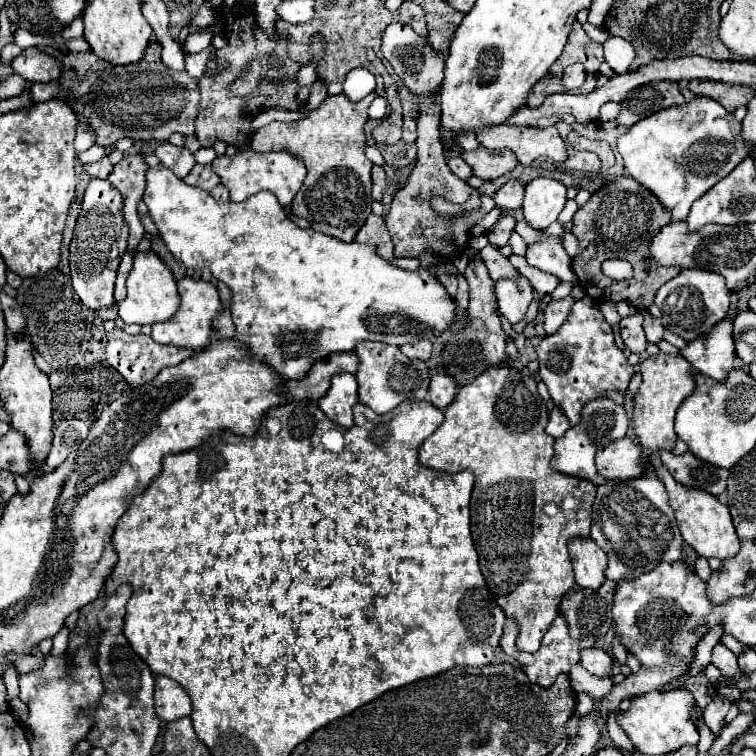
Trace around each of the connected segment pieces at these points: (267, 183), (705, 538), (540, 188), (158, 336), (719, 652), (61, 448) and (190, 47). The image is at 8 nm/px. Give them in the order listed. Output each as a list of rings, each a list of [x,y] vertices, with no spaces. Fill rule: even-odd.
[[[246,149],[246,151],[238,151],[234,157],[222,155],[222,157],[216,157],[212,161],[212,169],[220,175],[222,185],[226,185],[230,189],[230,199],[236,203],[240,203],[240,201],[256,195],[258,191],[266,189],[278,197],[280,205],[290,207],[294,195],[298,193],[298,189],[306,177],[304,163],[286,149],[268,151],[268,153],[256,153],[252,149]]]
[[[653,453],[651,456],[651,462],[654,465],[658,477],[664,481],[666,485],[666,493],[670,497],[670,505],[674,509],[674,515],[676,515],[676,521],[678,521],[678,529],[682,533],[682,539],[700,555],[700,557],[718,557],[718,559],[732,559],[736,557],[738,549],[740,549],[740,543],[738,543],[738,535],[734,531],[734,523],[732,523],[732,517],[730,517],[730,511],[728,511],[728,505],[720,503],[714,495],[710,493],[702,493],[698,489],[688,489],[684,485],[680,485],[670,473],[668,469],[664,469],[664,463],[662,463],[659,453]]]
[[[538,177],[526,183],[524,191],[524,219],[532,229],[546,229],[564,209],[566,187],[560,181]]]
[[[184,277],[182,281],[178,281],[178,293],[182,299],[178,313],[164,323],[154,323],[152,339],[160,345],[176,345],[176,347],[188,347],[188,349],[200,351],[210,343],[210,339],[214,335],[214,319],[222,311],[218,289],[210,281],[202,281],[202,279],[196,281],[196,279]]]
[[[718,643],[712,649],[712,665],[716,665],[720,669],[720,673],[724,675],[724,679],[738,681],[742,677],[740,669],[736,665],[736,655],[732,655],[724,643]]]
[[[72,417],[72,421],[54,419],[52,449],[46,457],[46,465],[50,469],[56,469],[72,451],[80,447],[80,443],[88,436],[89,429],[90,425],[84,425],[84,421],[80,423],[76,417]]]
[[[204,31],[204,33],[194,33],[194,35],[188,35],[186,43],[184,43],[184,51],[188,53],[198,53],[198,51],[204,51],[212,45],[212,31]]]

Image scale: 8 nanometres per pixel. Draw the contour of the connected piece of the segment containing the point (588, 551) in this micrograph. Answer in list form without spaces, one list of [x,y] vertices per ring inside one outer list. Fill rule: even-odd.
[[[576,537],[568,543],[568,553],[574,567],[574,577],[580,587],[598,589],[604,583],[604,565],[608,563],[606,553],[590,539]]]

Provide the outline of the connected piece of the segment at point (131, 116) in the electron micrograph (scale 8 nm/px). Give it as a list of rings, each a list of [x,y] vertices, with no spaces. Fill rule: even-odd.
[[[152,41],[144,51],[144,57],[126,67],[110,65],[94,53],[68,53],[62,57],[62,65],[62,87],[68,93],[68,97],[62,99],[80,101],[80,113],[98,133],[98,145],[108,147],[124,137],[136,141],[168,141],[176,131],[182,135],[194,135],[194,119],[200,103],[198,79],[164,67],[158,43]]]

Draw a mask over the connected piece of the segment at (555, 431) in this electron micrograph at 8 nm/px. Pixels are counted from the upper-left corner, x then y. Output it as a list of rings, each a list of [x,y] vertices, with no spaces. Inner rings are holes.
[[[552,409],[552,413],[550,413],[550,421],[548,421],[548,425],[546,425],[546,433],[550,435],[550,437],[554,437],[554,439],[560,439],[560,437],[564,437],[564,433],[570,429],[570,423],[568,423],[568,419],[562,415],[562,411],[560,409]]]

